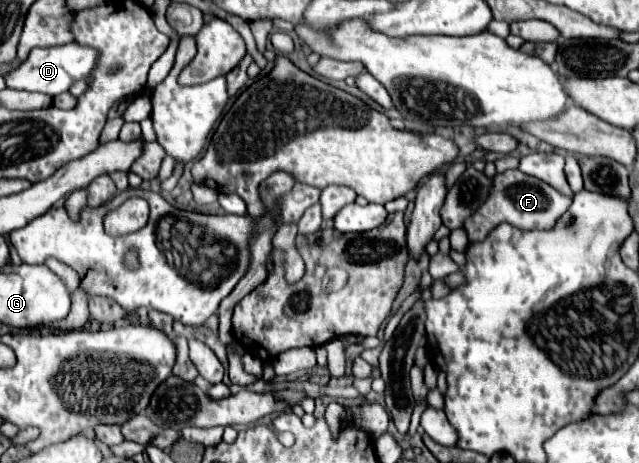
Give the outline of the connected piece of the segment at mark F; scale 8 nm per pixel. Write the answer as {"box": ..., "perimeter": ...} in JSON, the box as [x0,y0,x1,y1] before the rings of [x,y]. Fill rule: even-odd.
{"box":[464,170,572,242],"perimeter":[[[506,170],[494,176],[494,188],[490,192],[490,198],[476,210],[476,214],[466,218],[464,228],[472,242],[484,240],[486,234],[502,222],[508,222],[522,230],[534,230],[534,228],[542,230],[546,226],[550,228],[570,208],[570,202],[572,202],[570,196],[560,194],[558,190],[550,188],[550,184],[534,176],[522,174],[520,170]]]}

